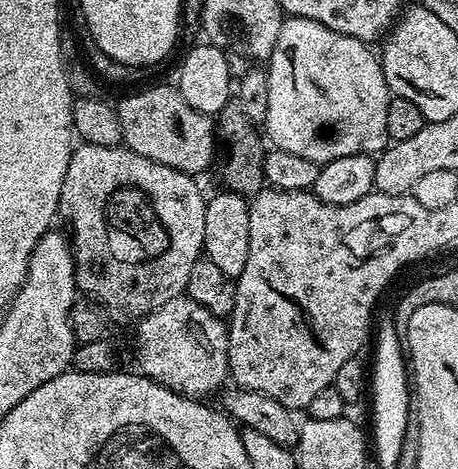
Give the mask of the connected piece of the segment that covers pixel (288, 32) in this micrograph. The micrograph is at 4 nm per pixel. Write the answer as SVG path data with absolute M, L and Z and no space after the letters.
M284 17L277 44L273 44L273 52L265 66L269 80L265 134L270 145L320 164L337 160L337 156L378 155L389 142L385 116L393 95L383 75L382 61L376 51L374 54L371 50L374 49L368 43L333 32L333 28L325 28L325 24L317 20Z

